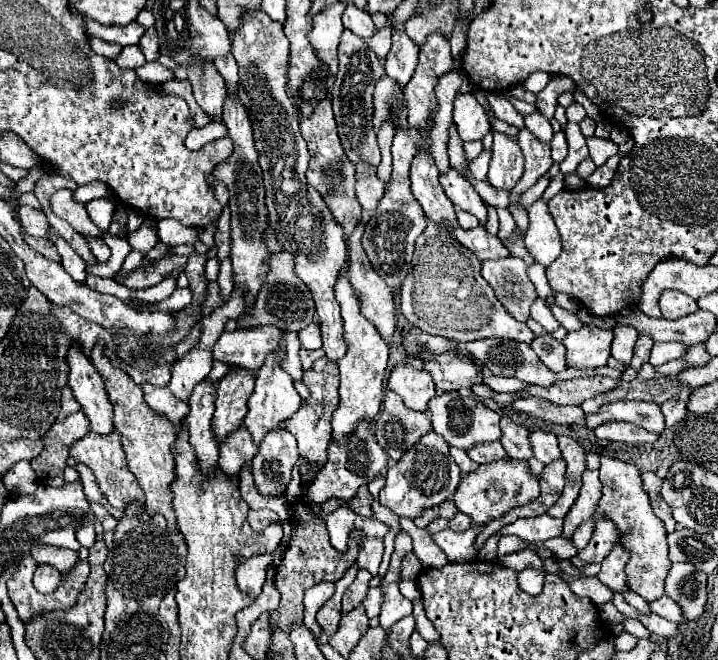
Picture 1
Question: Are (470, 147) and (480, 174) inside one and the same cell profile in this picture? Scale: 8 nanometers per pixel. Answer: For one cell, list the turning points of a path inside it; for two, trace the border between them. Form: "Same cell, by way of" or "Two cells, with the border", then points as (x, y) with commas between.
Two cells, with the border (468, 171), (469, 165), (471, 164), (472, 160), (474, 160), (474, 158), (477, 158), (480, 155), (480, 153), (485, 149)

